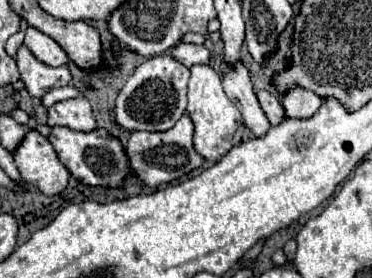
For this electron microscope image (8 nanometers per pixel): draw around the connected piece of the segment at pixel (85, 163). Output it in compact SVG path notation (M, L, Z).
M53 127L49 141L55 147L59 161L83 185L115 189L115 187L121 187L125 177L131 173L129 157L125 153L121 141L113 135L109 135L107 129L93 129L89 133L81 133L81 131L73 131L67 127Z

